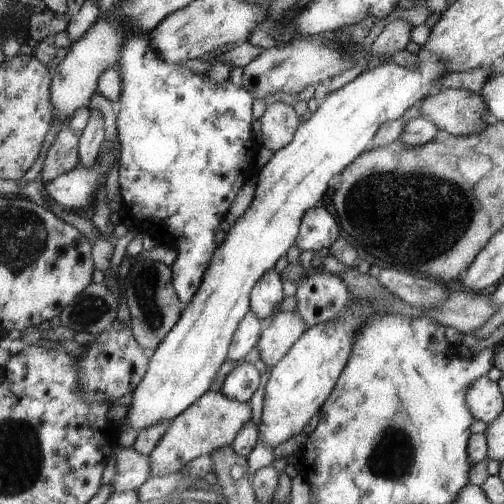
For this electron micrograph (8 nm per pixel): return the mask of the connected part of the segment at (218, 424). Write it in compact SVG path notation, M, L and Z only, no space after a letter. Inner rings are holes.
M210 390L170 421L168 429L147 456L150 460L150 476L161 477L180 473L191 460L211 455L216 449L230 445L247 422L252 421L249 403L241 403L224 396L224 393Z

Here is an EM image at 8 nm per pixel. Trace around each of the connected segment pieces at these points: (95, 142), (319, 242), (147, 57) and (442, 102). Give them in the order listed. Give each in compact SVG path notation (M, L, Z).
M91 109L91 113L79 136L79 159L81 165L90 166L98 158L101 146L106 141L104 133L104 115L99 110Z
M322 204L306 212L300 227L297 246L300 250L320 252L322 248L330 248L338 240L338 223L334 216Z
M131 33L125 41L125 46L121 52L120 64L117 67L123 80L123 94L121 95L120 103L122 108L117 114L117 140L120 148L120 158L118 164L119 174L119 188L123 202L125 212L132 212L132 216L140 222L140 226L144 226L144 220L148 220L150 224L152 222L158 222L162 224L164 228L168 228L168 234L174 236L174 246L177 252L176 260L172 264L172 284L175 287L175 291L178 293L178 297L184 304L190 302L194 298L195 294L199 290L200 283L203 282L204 273L210 266L210 262L213 259L212 255L216 250L216 238L214 238L214 232L218 228L218 224L222 222L222 218L226 216L232 200L236 198L236 194L240 192L240 188L244 186L246 178L254 175L253 170L248 170L250 166L253 166L255 162L254 158L257 156L258 144L252 142L252 122L254 122L254 116L252 116L252 95L244 87L234 85L232 81L224 81L220 84L214 84L204 74L196 74L191 72L188 68L182 65L173 65L165 61L158 56L156 51L152 50L150 37L148 33Z
M464 89L436 90L420 101L420 114L429 118L440 130L446 130L452 136L470 136L478 134L487 125L485 114L488 112L484 99L478 93Z

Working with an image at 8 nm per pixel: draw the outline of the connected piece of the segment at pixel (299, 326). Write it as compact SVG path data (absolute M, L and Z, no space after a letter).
M280 311L274 315L257 342L261 359L273 367L290 350L291 346L307 330L303 319L296 312Z

